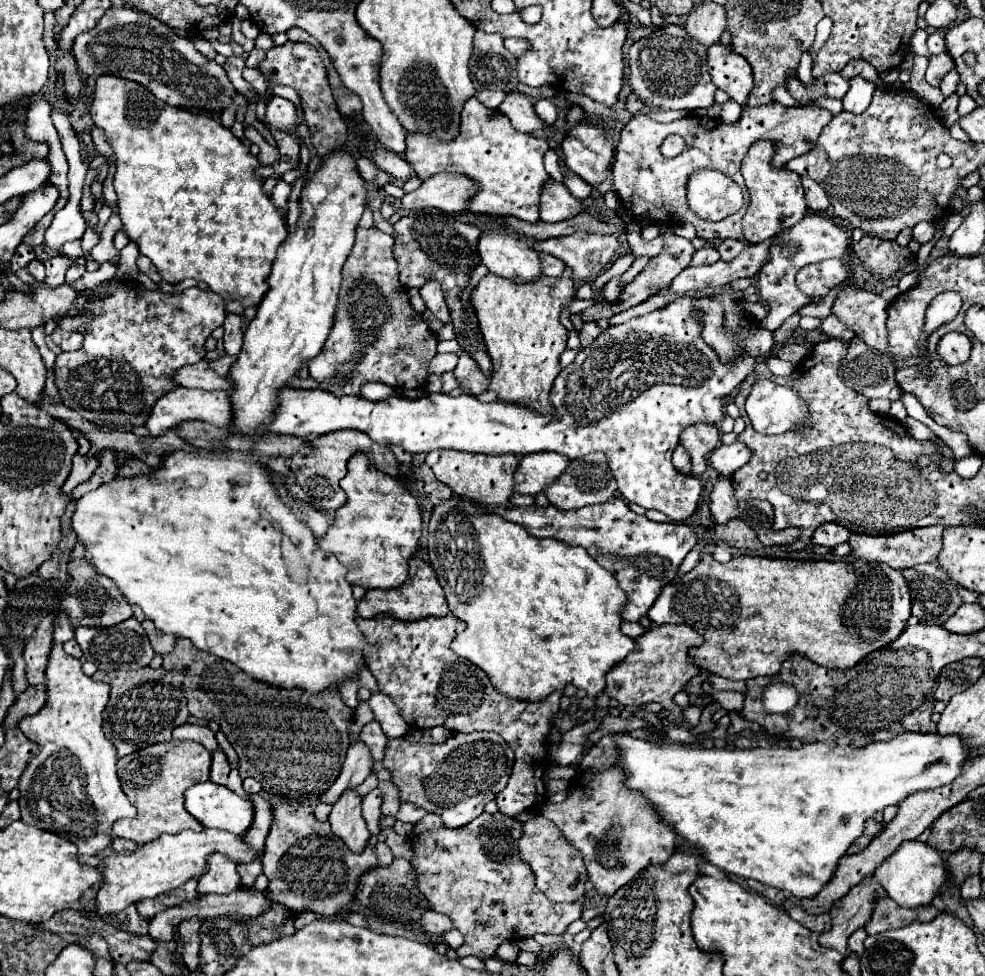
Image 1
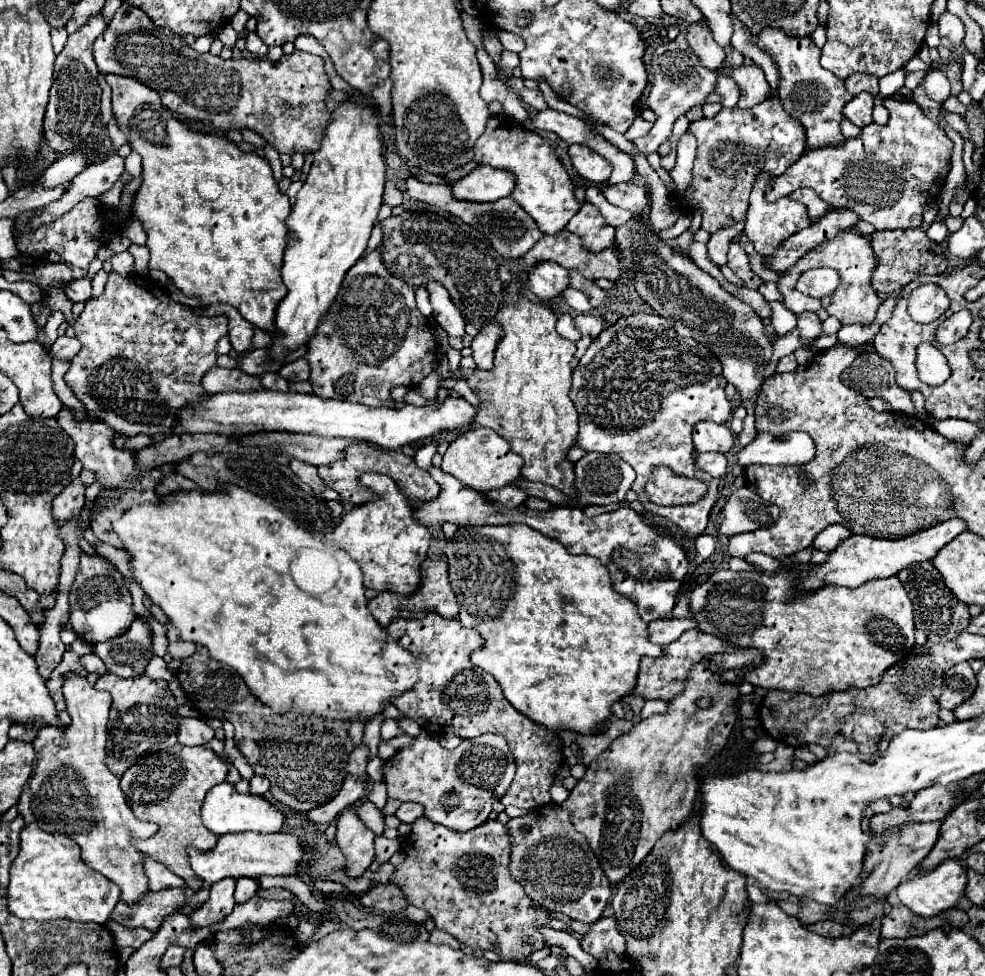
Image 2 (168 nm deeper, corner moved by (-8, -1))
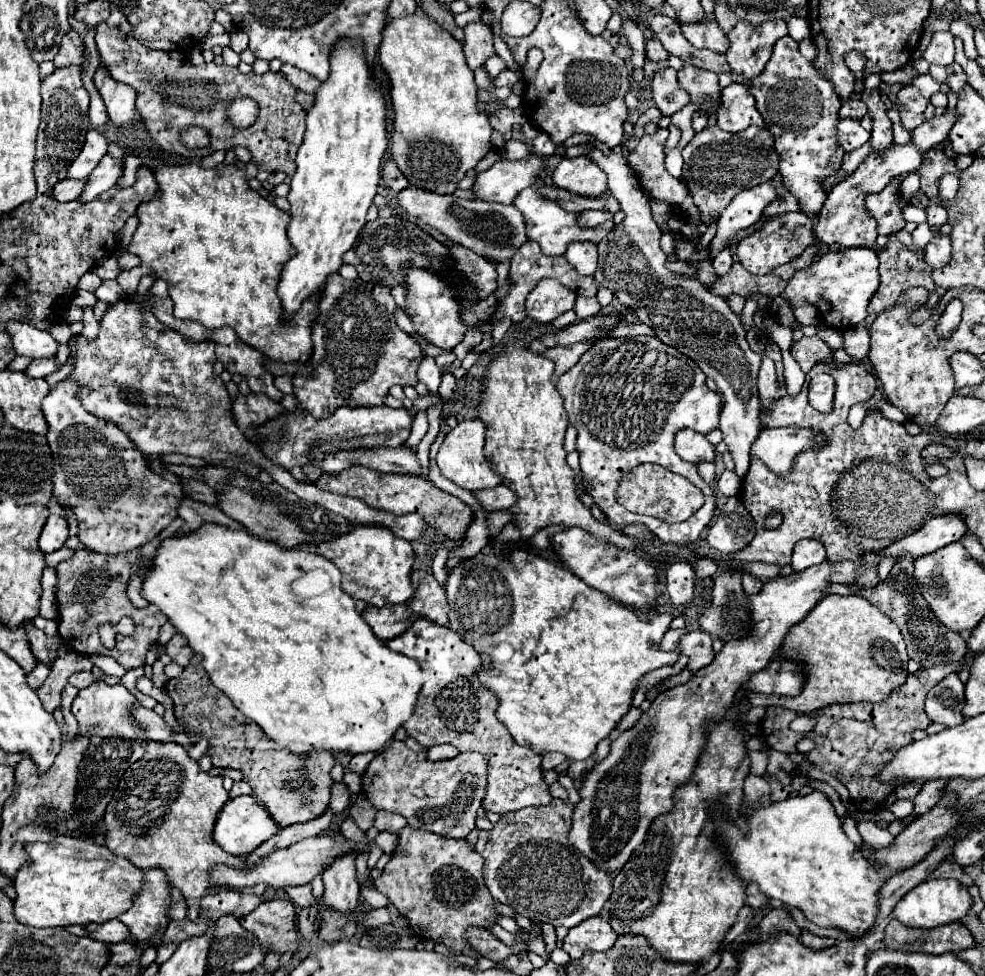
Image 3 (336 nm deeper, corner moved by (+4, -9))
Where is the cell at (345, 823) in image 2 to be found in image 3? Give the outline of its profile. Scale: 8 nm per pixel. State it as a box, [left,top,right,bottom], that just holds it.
[323,853,359,913]

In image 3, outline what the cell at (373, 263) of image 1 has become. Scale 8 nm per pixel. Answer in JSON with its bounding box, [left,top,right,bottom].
[295,273,423,419]

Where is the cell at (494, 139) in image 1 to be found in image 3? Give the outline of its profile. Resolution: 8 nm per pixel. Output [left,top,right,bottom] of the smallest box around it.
[515,179,615,255]

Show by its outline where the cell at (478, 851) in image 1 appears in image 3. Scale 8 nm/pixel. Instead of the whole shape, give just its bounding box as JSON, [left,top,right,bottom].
[375,827,495,957]

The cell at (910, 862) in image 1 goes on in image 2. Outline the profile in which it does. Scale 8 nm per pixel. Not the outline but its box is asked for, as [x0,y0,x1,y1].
[895,859,967,917]

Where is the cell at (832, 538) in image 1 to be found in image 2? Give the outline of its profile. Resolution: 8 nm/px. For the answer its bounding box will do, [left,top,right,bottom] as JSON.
[813,525,853,553]

